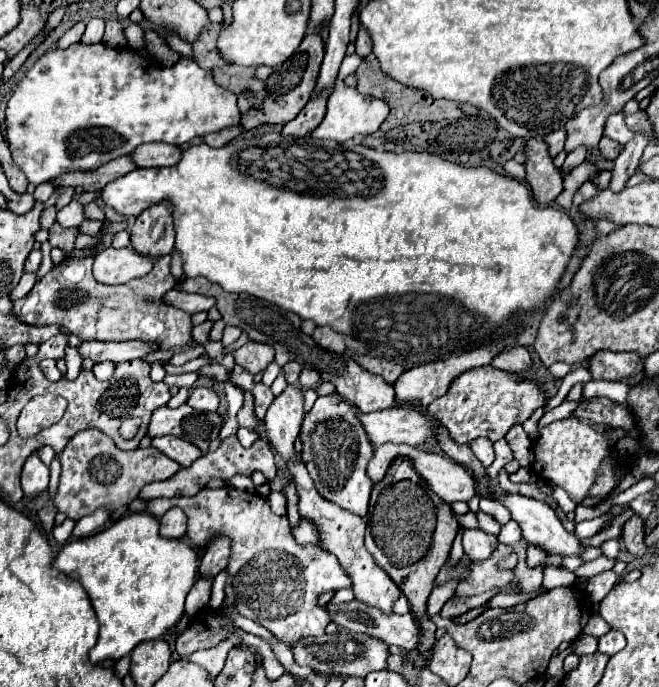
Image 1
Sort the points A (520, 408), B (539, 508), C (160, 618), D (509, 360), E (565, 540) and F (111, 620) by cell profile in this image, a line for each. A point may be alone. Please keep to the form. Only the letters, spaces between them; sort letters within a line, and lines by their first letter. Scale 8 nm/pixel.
A
B E
C F
D

